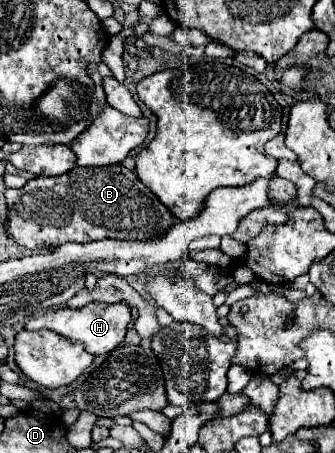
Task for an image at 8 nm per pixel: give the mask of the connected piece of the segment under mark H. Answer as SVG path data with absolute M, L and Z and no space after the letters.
M93 301L81 309L57 309L57 311L49 311L37 319L27 321L25 329L27 331L37 331L37 329L49 329L55 331L57 335L73 341L73 343L81 343L85 347L85 351L89 351L91 355L103 355L113 351L115 347L119 347L123 343L123 337L127 333L127 325L131 321L131 313L129 307L125 303L99 303Z

